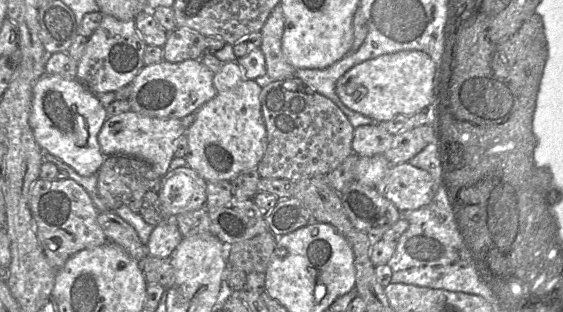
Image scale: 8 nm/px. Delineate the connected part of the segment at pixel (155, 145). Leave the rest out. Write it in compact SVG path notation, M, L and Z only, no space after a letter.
M129 112L108 117L99 134L98 142L105 157L112 155L126 155L135 157L148 163L153 170L163 177L169 170L174 158L177 141L187 130L181 119L160 119Z

